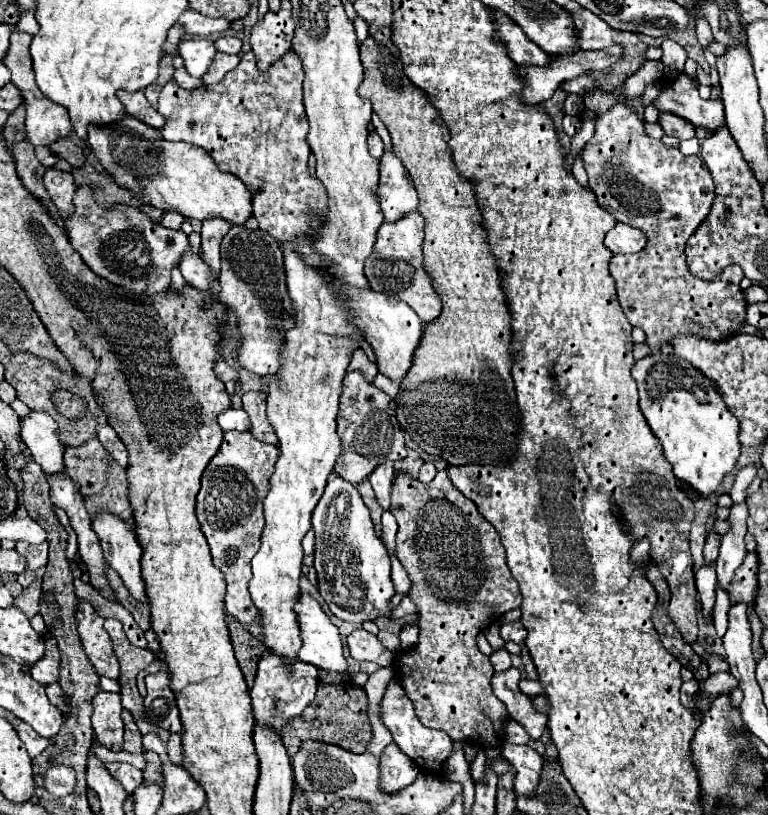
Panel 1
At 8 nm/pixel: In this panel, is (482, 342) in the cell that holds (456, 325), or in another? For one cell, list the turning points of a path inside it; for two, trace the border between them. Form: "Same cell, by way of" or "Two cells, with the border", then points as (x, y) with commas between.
Same cell, by way of (473, 333)

